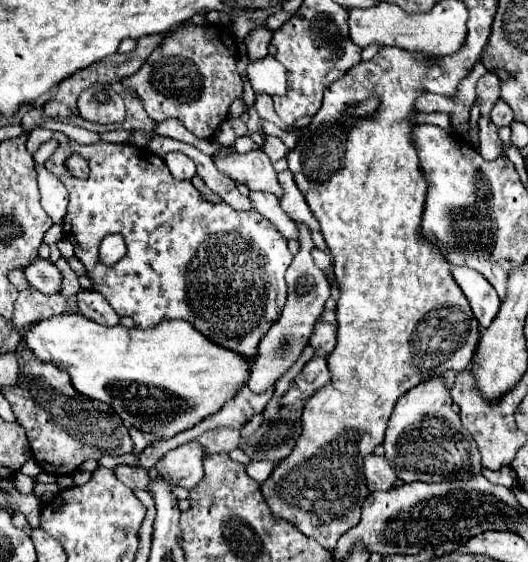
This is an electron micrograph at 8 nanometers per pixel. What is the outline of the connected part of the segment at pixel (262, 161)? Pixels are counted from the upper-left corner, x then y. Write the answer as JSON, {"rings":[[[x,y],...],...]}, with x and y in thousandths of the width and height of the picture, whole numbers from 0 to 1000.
{"rings":[[[489,265],[466,276],[436,269],[424,279],[409,279],[405,294],[443,326],[466,329],[473,340],[508,340],[523,351],[534,351],[534,333],[523,319],[523,304],[508,283],[508,276]]]}

